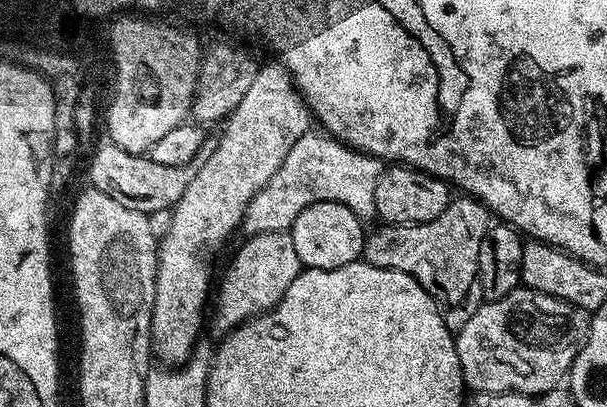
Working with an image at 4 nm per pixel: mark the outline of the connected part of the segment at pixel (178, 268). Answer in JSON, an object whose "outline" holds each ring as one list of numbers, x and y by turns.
{"outline":[[278,62,264,63,257,70,257,79,250,84,249,90,241,97,241,106,228,116,223,137,218,137,213,154,205,166,197,170,193,182,181,194,181,198,170,209,171,221,167,224,167,233,162,233,158,241,159,261,155,279,155,297,153,298,153,318,151,319,151,351,154,359,163,366,178,366,190,361,196,351,199,331,203,328,203,311,208,311,211,292,211,252,215,252,244,223,249,202,271,181,273,174,281,170,281,162,303,140,304,134,312,131,313,117,303,100,302,94,295,89,286,68]]}

